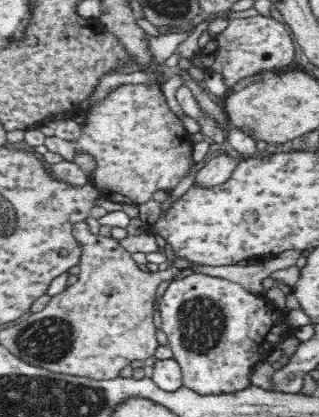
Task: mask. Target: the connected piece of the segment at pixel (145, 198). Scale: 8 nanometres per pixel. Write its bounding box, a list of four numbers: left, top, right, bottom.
[43,83,192,206]

